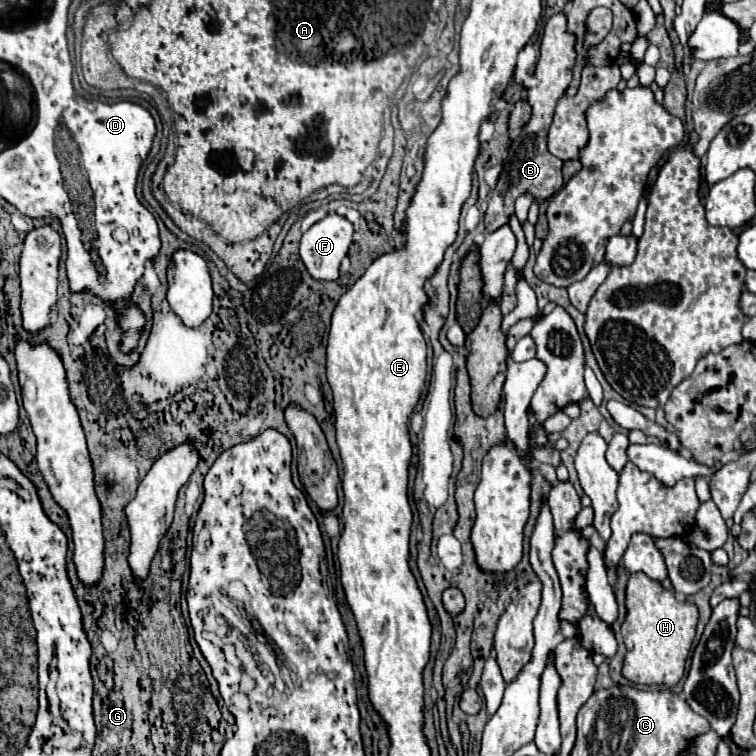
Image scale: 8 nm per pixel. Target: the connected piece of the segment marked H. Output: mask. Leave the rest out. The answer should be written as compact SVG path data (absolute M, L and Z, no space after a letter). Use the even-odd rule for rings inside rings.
M634 573L626 587L626 619L622 623L626 657L622 665L622 677L636 685L674 687L684 675L696 625L696 605L688 601L676 601L674 593L662 589L658 581L648 579L644 573Z

